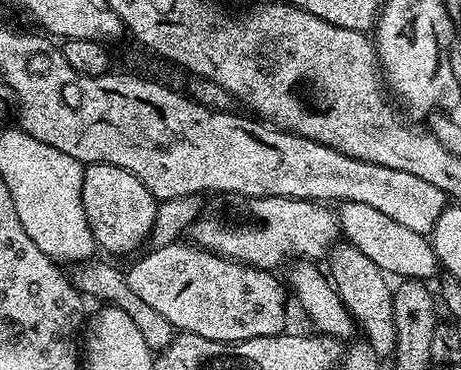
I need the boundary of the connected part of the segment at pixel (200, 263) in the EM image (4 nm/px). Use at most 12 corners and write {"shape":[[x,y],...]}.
{"shape":[[195,243],[148,251],[130,291],[173,330],[285,332],[275,272]]}

